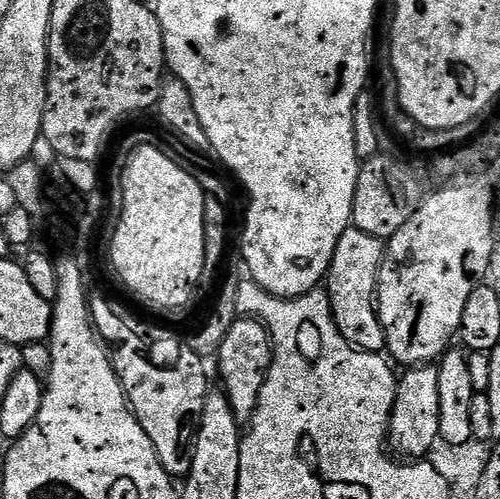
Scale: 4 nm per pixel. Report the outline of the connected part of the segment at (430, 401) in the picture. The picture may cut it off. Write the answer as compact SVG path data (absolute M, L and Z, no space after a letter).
M434 364L417 365L408 368L404 373L407 374L398 378L395 387L395 402L387 432L389 445L400 458L423 459L439 441L441 402L437 396L437 368Z

